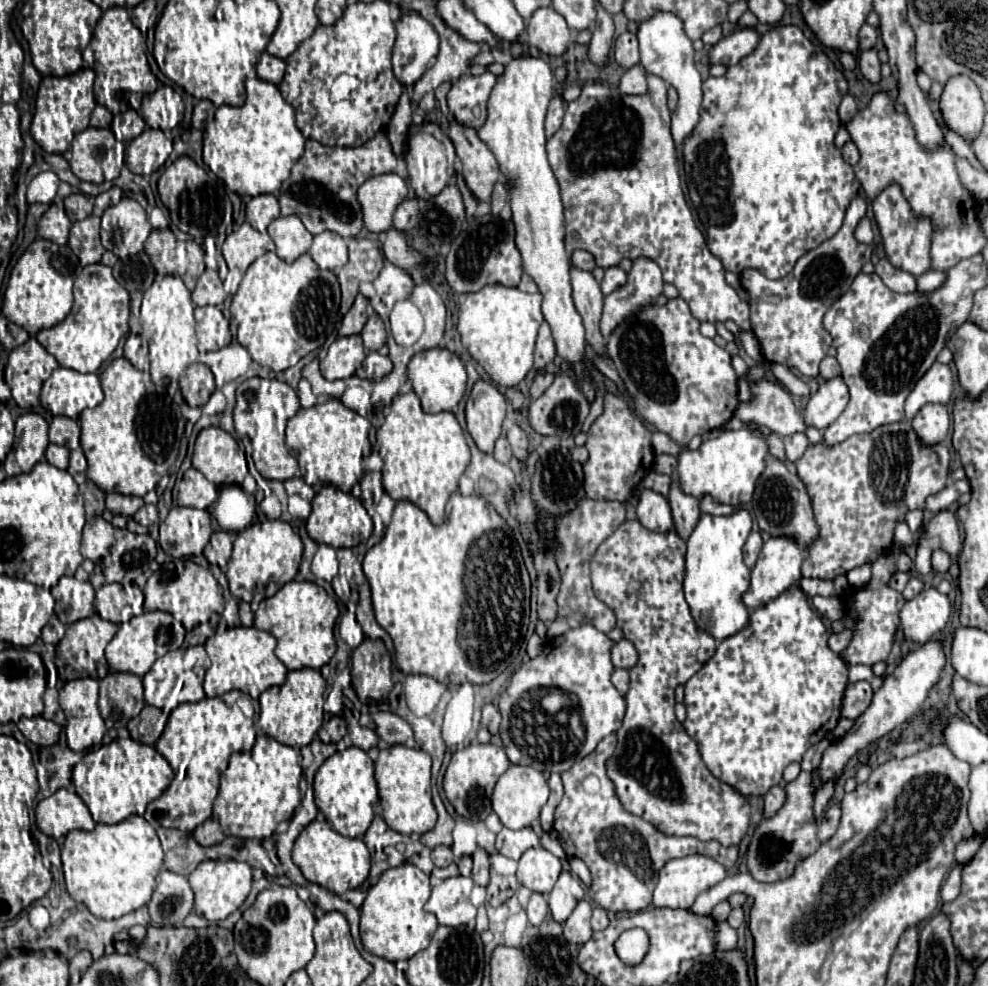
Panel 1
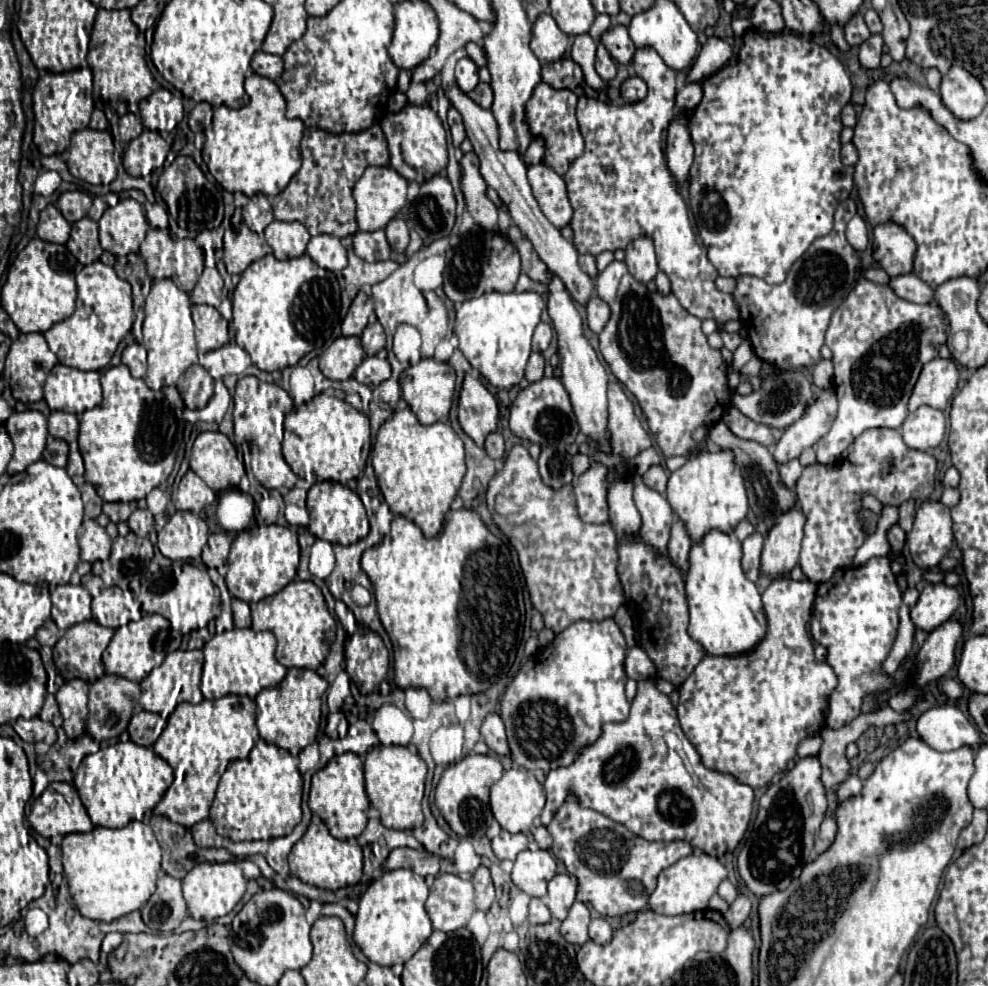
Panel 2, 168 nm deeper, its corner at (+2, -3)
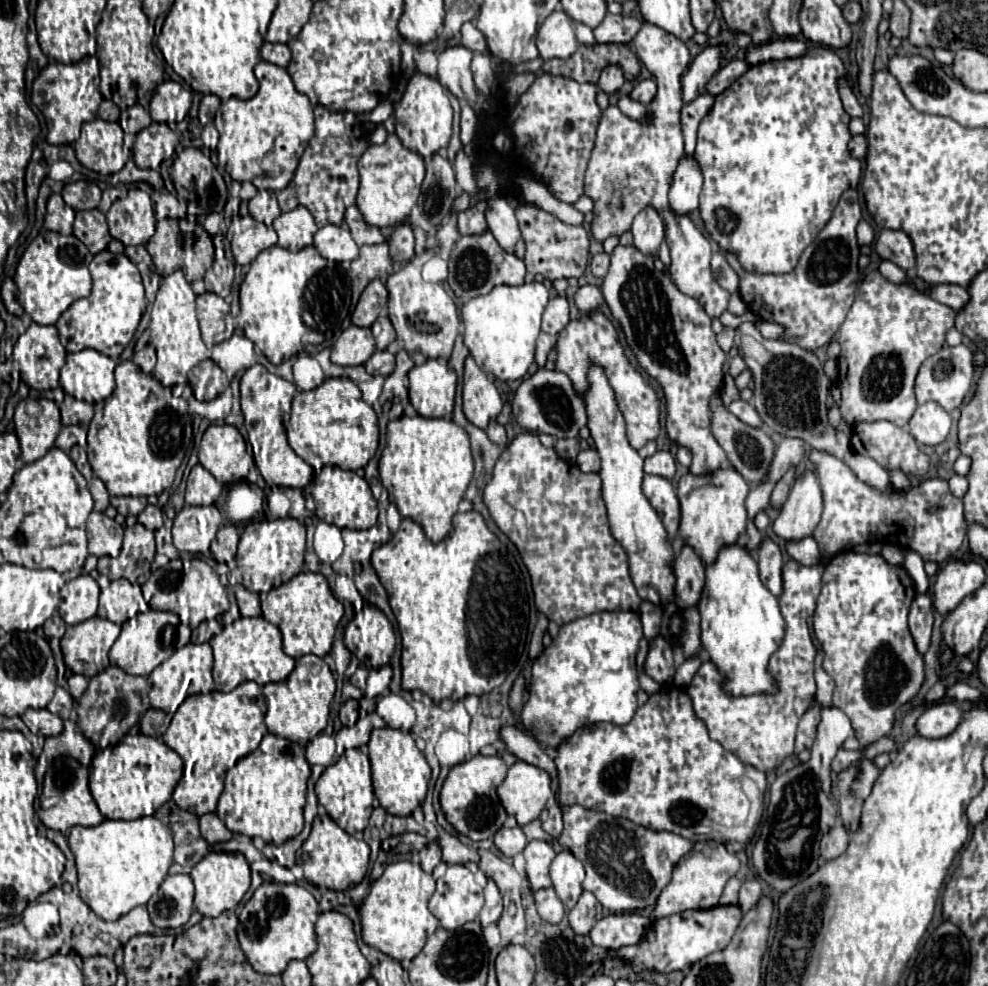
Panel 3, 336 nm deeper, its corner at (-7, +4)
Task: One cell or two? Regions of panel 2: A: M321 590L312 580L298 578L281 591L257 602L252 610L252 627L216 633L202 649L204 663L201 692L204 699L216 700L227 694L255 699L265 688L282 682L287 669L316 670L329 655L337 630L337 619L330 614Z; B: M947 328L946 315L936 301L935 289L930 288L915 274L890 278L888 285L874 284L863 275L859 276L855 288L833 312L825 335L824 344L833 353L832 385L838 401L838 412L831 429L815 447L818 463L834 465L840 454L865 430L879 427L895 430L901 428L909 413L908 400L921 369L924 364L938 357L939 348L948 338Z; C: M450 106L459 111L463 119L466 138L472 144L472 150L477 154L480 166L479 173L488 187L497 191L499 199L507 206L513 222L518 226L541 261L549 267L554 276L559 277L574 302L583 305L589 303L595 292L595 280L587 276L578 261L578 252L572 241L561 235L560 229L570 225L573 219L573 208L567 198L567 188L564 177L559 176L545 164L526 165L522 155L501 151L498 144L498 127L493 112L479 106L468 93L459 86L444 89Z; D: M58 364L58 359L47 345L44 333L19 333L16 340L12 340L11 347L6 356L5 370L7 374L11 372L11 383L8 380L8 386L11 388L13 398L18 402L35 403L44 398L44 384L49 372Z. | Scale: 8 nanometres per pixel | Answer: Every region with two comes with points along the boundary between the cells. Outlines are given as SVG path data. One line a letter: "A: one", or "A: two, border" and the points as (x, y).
A: two, border (251, 628), (268, 630), (272, 633), (276, 640), (274, 657), (287, 668)
B: two, border (888, 284), (900, 297), (914, 303), (936, 301)
C: two, border (527, 166), (526, 178), (540, 211), (559, 229)
D: one

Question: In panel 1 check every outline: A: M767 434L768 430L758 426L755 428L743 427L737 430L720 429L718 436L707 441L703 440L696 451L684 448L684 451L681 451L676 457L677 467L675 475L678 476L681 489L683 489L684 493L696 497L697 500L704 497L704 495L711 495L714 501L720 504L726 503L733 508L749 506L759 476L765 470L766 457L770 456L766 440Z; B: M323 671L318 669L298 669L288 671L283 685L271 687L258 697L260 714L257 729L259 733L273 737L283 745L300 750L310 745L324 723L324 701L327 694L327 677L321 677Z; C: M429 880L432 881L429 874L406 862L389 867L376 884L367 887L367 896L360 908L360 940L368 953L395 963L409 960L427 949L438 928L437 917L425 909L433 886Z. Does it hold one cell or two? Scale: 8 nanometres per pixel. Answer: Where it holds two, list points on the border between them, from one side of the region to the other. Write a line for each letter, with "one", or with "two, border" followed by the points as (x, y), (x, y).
A: one
B: one
C: one

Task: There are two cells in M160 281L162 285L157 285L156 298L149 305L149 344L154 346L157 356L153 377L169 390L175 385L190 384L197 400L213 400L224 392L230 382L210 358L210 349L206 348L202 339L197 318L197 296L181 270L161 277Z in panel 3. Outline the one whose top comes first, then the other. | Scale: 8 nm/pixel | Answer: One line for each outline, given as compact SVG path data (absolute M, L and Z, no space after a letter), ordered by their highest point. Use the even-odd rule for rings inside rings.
M181 270L161 277L162 285L157 285L157 294L153 304L149 305L150 342L156 350L156 366L153 377L170 390L175 385L186 385L188 372L200 361L210 357L210 349L206 348L201 336L197 318L196 299L191 283Z
M209 357L188 372L187 384L199 401L213 400L230 385L224 372Z

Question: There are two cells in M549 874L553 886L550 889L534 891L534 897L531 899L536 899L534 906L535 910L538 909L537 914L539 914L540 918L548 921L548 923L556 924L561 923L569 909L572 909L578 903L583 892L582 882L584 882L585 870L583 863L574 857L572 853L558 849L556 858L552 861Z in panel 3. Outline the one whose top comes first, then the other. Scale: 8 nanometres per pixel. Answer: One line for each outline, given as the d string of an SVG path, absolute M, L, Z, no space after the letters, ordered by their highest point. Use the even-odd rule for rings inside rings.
M558 849L549 871L553 889L567 911L578 903L585 878L583 863L569 851Z
M553 886L550 889L534 891L534 897L531 899L536 899L535 910L538 909L537 914L544 921L556 924L561 923L566 917L568 911L554 892Z

